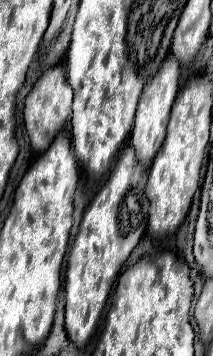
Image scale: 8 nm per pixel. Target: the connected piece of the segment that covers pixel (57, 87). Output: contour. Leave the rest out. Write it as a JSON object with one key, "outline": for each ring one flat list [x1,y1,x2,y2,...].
{"outline":[[58,64,50,70,46,70,36,80,34,88,30,90,30,94,26,96,26,102,24,102,24,126,30,136,30,144,32,144,34,152,44,152,50,146,54,136,66,124,66,120,70,116,70,106,72,106,72,88,66,82,66,68]]}

